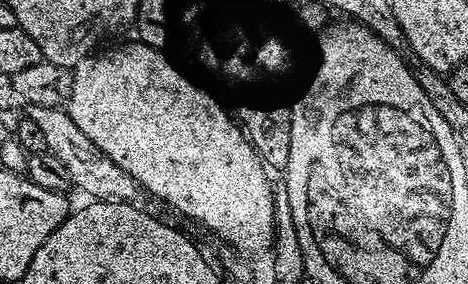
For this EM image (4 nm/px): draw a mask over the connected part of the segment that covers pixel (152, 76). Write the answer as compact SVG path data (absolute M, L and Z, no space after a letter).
M132 39L128 45L115 45L112 49L107 49L104 53L92 51L87 56L76 63L71 70L73 87L67 100L65 110L73 121L77 123L77 128L97 147L105 153L122 171L127 172L139 184L140 190L144 194L152 193L159 201L164 201L171 209L179 212L180 218L187 218L196 226L204 225L211 233L216 233L220 237L220 242L238 250L244 255L257 255L253 253L263 253L272 248L275 243L275 189L267 176L269 170L259 158L258 151L251 146L251 140L242 128L237 124L236 118L230 112L223 110L223 105L211 93L206 93L197 82L191 77L186 77L173 62L170 61L166 52L154 49L143 44L138 39Z

